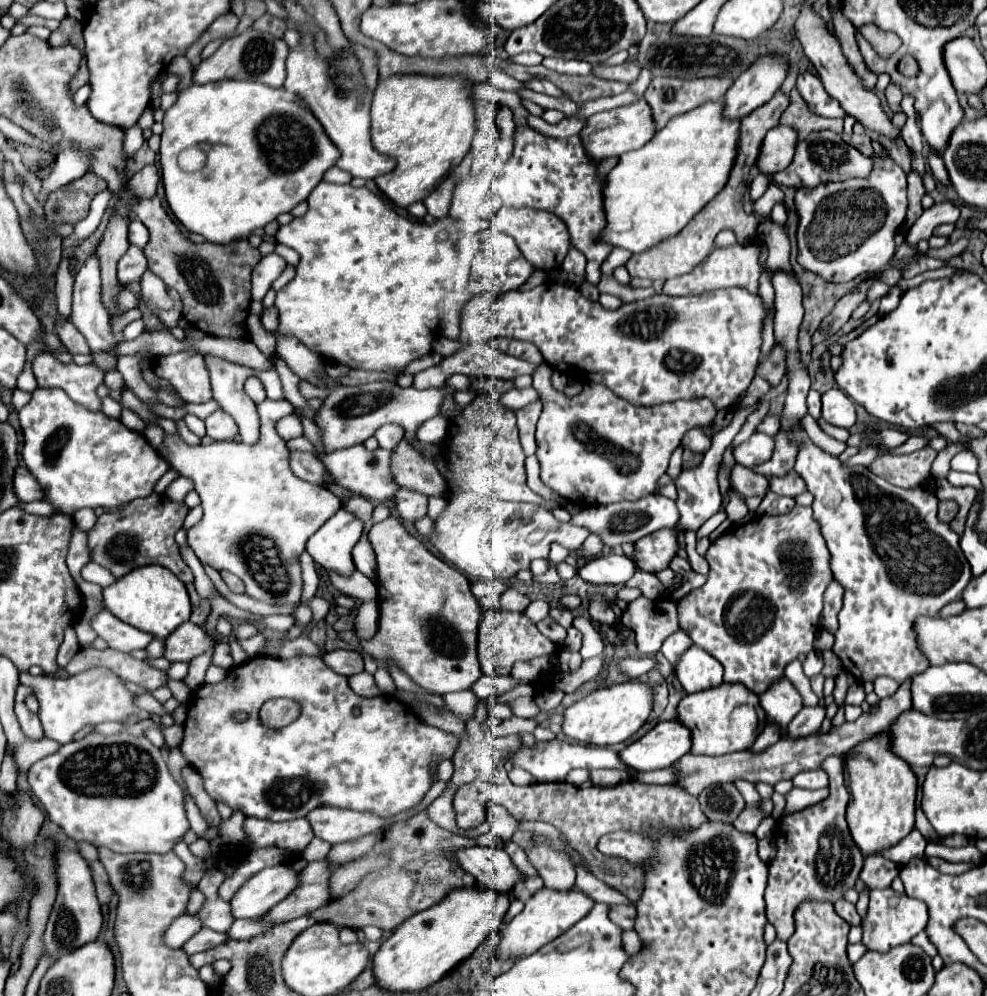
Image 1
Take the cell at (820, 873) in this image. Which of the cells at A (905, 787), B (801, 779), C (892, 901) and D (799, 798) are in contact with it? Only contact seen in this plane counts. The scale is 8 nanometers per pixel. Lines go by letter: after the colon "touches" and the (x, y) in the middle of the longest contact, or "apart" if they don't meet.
A: touches (845, 810)
B: touches (827, 775)
C: apart
D: touches (807, 806)

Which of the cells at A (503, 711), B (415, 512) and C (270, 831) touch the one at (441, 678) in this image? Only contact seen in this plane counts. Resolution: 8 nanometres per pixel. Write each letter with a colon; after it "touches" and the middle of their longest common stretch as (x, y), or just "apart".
A: apart
B: touches (399, 518)
C: apart

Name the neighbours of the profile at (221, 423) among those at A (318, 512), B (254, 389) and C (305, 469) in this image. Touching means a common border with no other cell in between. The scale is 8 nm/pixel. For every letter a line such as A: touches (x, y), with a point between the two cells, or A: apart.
A: touches (221, 440)
B: apart
C: apart

